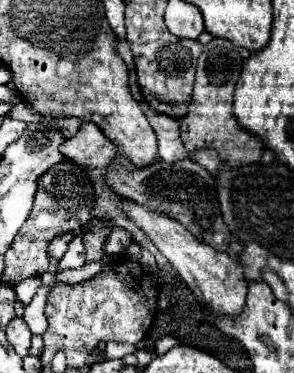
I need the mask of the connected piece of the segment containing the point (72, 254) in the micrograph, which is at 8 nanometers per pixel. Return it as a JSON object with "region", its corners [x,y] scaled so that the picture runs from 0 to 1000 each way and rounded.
{"region":[[[255,635],[241,651],[235,651],[235,662],[228,662],[228,673],[221,673],[221,684],[214,684],[214,694],[201,700],[201,716],[207,721],[235,721],[235,716],[282,716],[289,710],[289,662],[282,662],[282,641],[276,635]]]}

